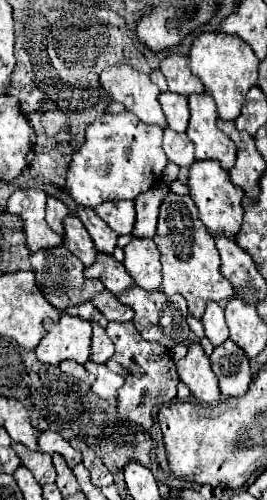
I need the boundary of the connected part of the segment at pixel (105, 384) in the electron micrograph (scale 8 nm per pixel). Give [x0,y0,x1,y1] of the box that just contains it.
[84,362,124,400]

